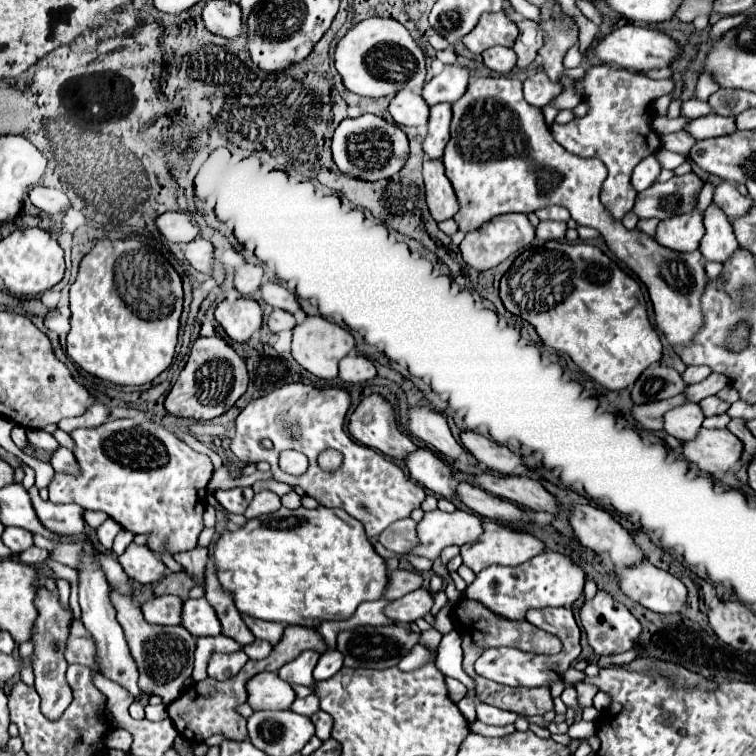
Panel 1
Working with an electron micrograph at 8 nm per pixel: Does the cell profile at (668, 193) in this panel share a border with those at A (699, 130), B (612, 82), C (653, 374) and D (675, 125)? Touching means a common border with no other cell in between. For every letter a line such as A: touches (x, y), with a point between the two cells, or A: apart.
A: apart
B: touches (635, 200)
C: apart
D: apart

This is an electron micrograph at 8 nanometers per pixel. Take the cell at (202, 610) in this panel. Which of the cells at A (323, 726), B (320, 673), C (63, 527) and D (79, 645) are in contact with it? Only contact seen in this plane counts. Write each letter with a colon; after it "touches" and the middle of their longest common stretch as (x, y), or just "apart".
A: apart
B: apart
C: apart
D: apart

